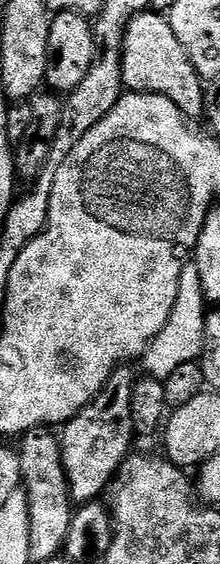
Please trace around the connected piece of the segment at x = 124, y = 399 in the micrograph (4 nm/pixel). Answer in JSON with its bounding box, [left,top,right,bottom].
[60,367,135,505]

